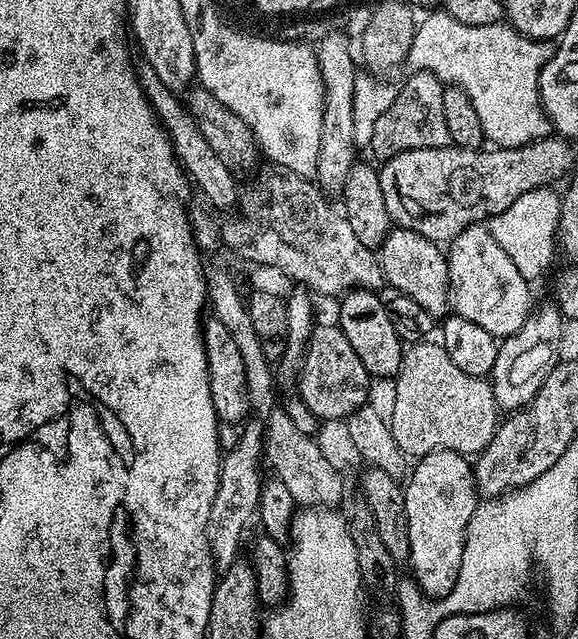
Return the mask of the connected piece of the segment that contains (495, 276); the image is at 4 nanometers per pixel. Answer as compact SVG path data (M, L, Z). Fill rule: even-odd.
M480 222L467 227L449 243L445 254L454 314L465 317L465 321L474 321L497 337L517 333L525 325L533 310L528 276L517 273L517 265L509 261L509 253L491 236L490 226Z

